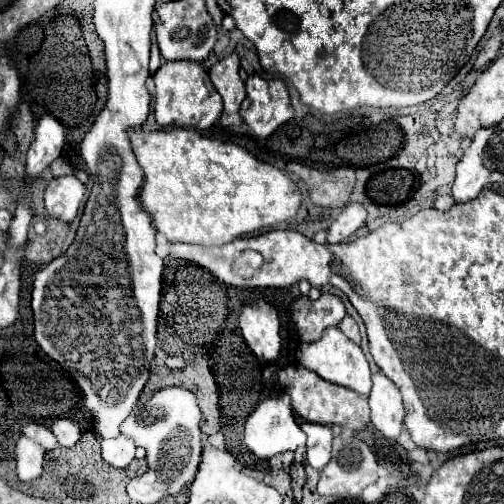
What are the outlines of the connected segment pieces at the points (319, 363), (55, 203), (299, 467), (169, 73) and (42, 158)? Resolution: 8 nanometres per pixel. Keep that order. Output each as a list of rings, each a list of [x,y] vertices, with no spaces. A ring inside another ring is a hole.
[[[331,326],[324,330],[320,340],[316,342],[302,342],[298,346],[299,364],[307,369],[313,369],[317,373],[321,373],[319,377],[323,377],[325,381],[355,389],[363,395],[369,395],[371,389],[371,371],[369,371],[369,363],[361,351],[359,345],[351,343],[351,339],[347,339],[338,326]],[[329,331],[329,333],[327,333]]]
[[[65,175],[65,177],[55,177],[47,189],[45,189],[45,209],[49,217],[71,223],[85,197],[85,185],[75,177],[75,175]]]
[[[295,461],[295,463],[291,465],[291,487],[293,487],[293,495],[295,495],[297,501],[301,499],[303,483],[305,483],[305,469],[303,469],[303,463],[301,463],[301,461]]]
[[[163,61],[161,67],[153,75],[155,79],[155,119],[161,127],[193,127],[193,129],[209,129],[219,121],[223,111],[221,95],[215,91],[207,71],[201,63],[191,61]]]
[[[45,113],[35,123],[35,137],[27,151],[25,175],[27,179],[39,177],[51,161],[55,161],[63,153],[65,145],[65,127],[51,115]]]

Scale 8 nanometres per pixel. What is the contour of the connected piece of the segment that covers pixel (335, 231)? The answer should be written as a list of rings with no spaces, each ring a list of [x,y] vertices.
[[[349,203],[347,207],[341,209],[339,217],[331,223],[327,243],[343,243],[343,241],[349,241],[351,235],[359,227],[363,227],[365,219],[367,219],[367,209],[361,203]]]

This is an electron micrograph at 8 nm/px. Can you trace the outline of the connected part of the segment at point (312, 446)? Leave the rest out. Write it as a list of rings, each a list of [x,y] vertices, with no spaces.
[[[301,423],[301,429],[307,433],[307,461],[311,467],[321,469],[331,459],[331,441],[333,433],[327,425]]]

